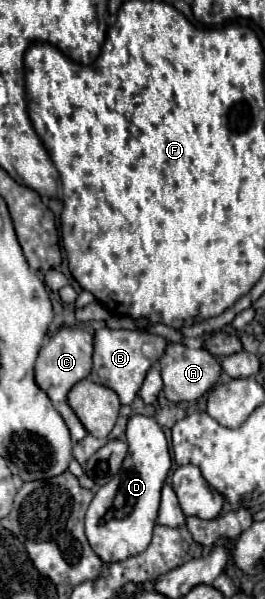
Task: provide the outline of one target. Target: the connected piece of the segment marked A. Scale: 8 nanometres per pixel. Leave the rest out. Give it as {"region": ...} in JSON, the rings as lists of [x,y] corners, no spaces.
{"region":[[[169,344],[169,362],[161,362],[163,392],[169,402],[191,402],[199,400],[209,392],[221,378],[219,360],[205,348],[187,348],[185,344]]]}

